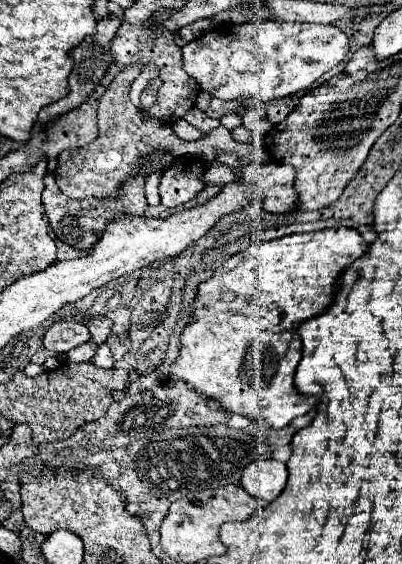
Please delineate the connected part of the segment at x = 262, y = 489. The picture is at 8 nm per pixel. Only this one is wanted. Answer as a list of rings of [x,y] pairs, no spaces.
[[[262,460],[252,462],[242,472],[242,486],[246,492],[256,496],[260,502],[272,502],[280,496],[288,480],[286,462]]]

